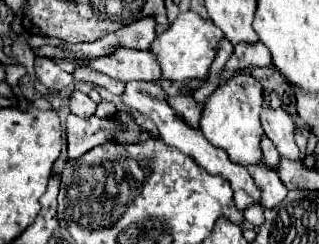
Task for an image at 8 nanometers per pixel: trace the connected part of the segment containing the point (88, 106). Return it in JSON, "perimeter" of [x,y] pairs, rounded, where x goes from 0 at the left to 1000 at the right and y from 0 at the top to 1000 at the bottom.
{"perimeter":[[[248,369],[223,377],[223,393],[216,393],[216,451],[229,467],[241,467],[241,475],[266,475],[266,484],[292,475],[298,467],[298,434],[304,426],[273,385],[260,385]]]}

